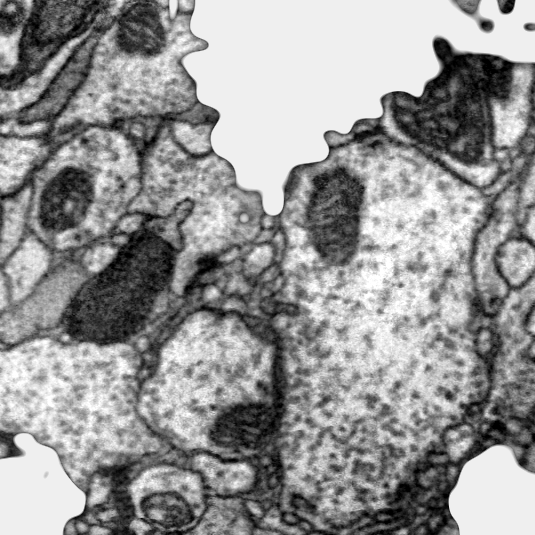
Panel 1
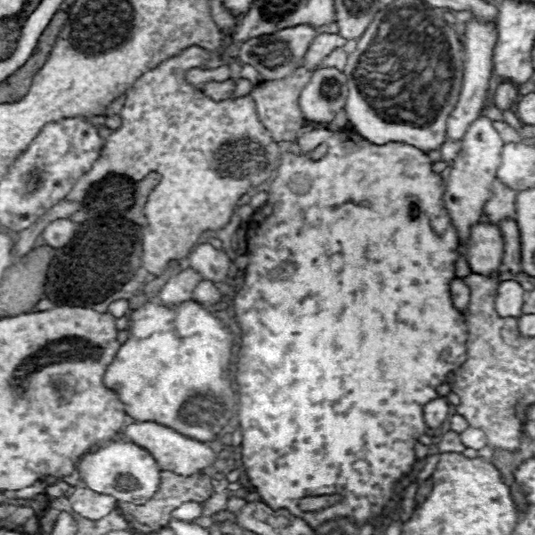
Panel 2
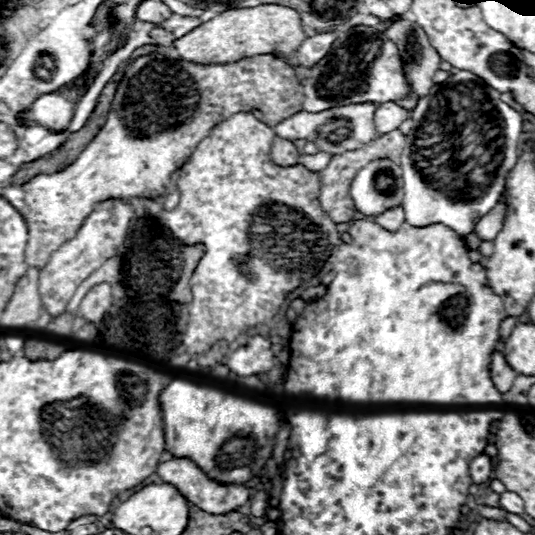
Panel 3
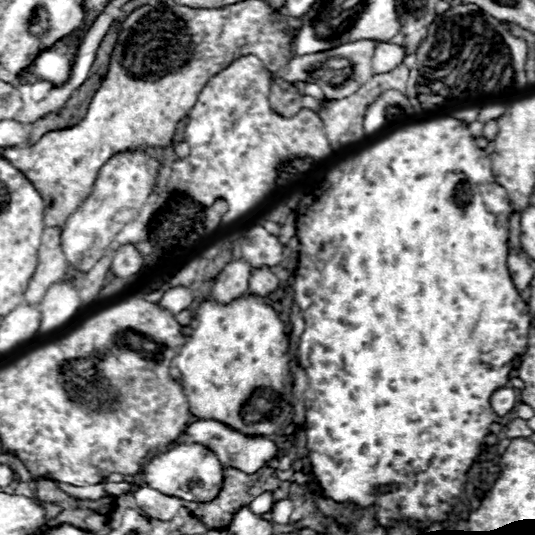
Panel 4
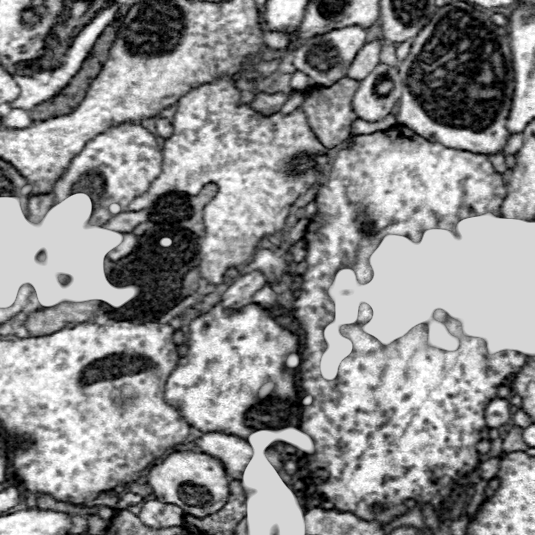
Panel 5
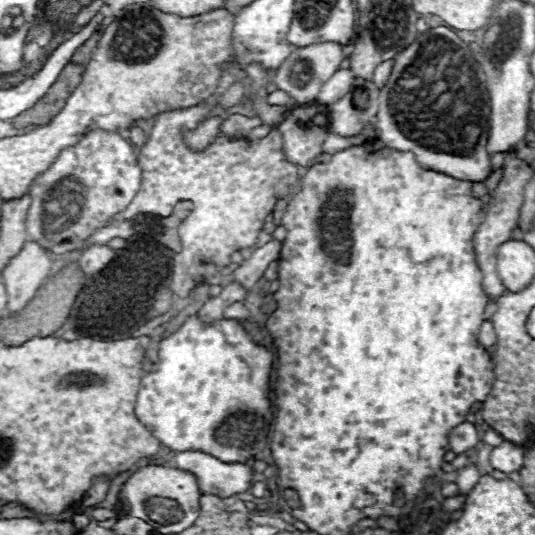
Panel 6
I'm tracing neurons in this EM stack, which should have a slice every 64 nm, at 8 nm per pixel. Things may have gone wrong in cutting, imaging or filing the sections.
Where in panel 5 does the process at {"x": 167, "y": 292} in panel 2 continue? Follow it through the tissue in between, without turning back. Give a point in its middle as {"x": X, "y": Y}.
{"x": 240, "y": 294}

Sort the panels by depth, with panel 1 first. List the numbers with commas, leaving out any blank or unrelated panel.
1, 6, 5, 2, 4, 3

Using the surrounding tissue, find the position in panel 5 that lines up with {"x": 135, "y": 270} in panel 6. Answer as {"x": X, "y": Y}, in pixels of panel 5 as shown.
{"x": 162, "y": 254}

